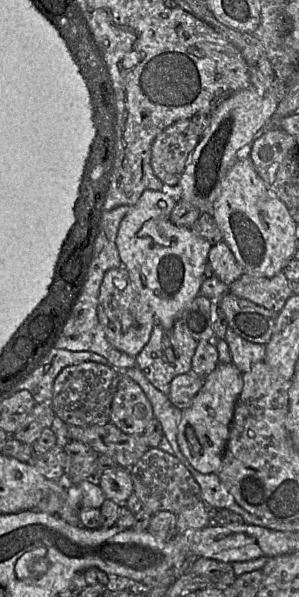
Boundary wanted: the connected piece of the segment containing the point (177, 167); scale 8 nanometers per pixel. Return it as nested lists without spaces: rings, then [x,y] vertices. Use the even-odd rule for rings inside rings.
[[[190,119],[176,121],[155,137],[151,147],[151,166],[164,185],[179,183],[200,139]]]

